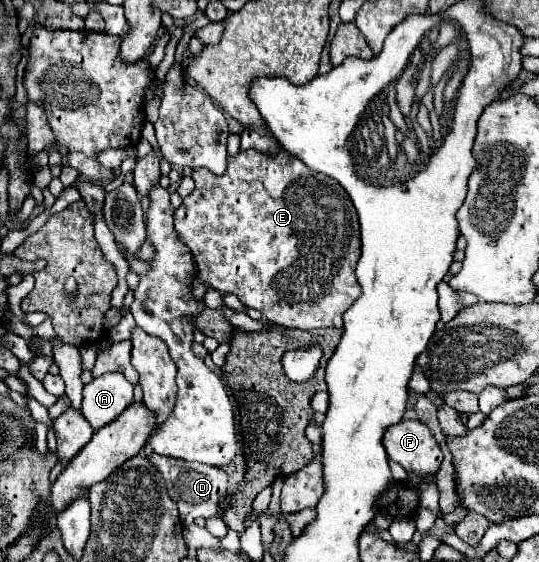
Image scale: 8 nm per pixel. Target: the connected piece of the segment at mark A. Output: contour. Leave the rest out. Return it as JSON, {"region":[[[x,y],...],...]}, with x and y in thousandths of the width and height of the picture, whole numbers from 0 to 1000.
{"region":[[[204,662],[174,673],[156,687],[152,737],[171,754],[174,765],[212,751],[245,715],[249,687],[234,676],[230,665]]]}

